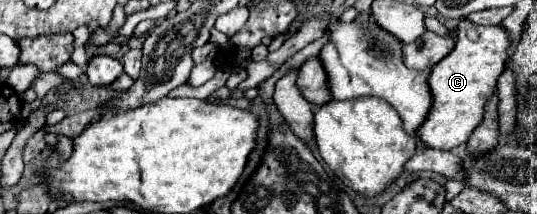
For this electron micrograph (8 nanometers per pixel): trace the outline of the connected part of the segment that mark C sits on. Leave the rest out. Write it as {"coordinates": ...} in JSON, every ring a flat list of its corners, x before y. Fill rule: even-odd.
{"coordinates":[[463,19,459,23,455,49,433,67,429,75,429,87,433,91,433,111,425,127,419,131,419,139,429,149,451,151,465,145,469,135,479,127,485,117,485,105,497,91,497,81,505,71,509,59,511,37,505,27,481,27]]}

